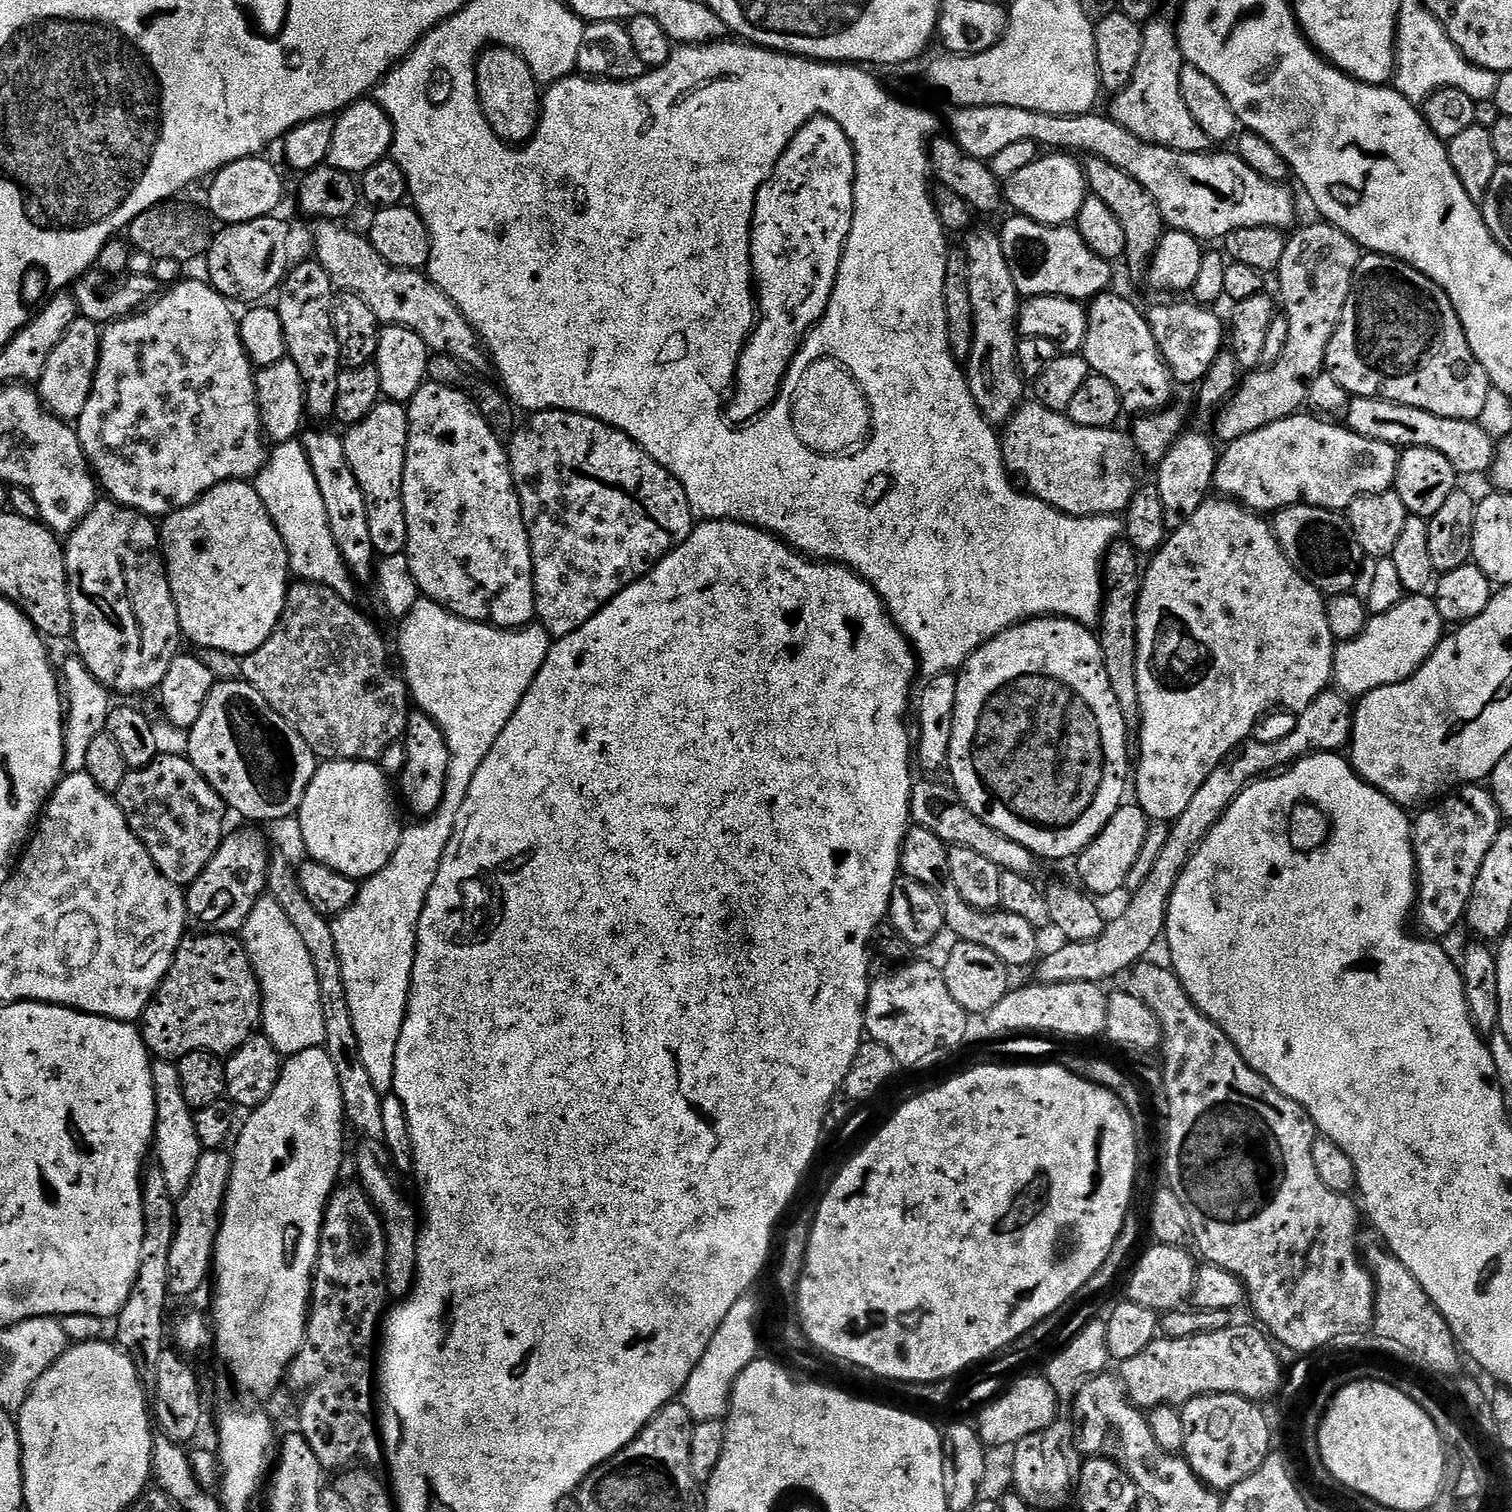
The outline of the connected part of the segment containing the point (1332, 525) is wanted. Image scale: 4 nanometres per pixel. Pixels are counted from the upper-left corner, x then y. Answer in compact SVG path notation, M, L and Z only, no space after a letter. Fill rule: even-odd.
M1291 504L1289 508L1281 508L1275 513L1271 525L1280 542L1280 549L1289 562L1325 597L1341 596L1353 591L1365 554L1358 546L1358 538L1354 538L1347 515L1330 508Z

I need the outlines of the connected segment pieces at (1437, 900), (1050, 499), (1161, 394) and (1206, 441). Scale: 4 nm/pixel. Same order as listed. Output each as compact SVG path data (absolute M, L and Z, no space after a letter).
M1484 786L1461 787L1421 812L1412 829L1418 881L1414 920L1428 931L1425 933L1429 937L1444 938L1440 936L1454 931L1456 923L1465 919L1474 878L1478 878L1482 861L1494 846L1494 838L1498 838L1502 817L1491 791Z
M1024 402L1017 408L1016 413L1010 417L1007 424L1003 425L1000 449L1004 452L1004 466L1008 469L1008 475L1012 477L1013 481L1027 495L1035 496L1037 500L1046 502L1049 506L1057 508L1057 510L1064 512L1067 516L1111 516L1113 514L1123 513L1130 502L1130 498L1136 493L1138 487L1137 481L1132 481L1132 460L1134 461L1132 441L1125 433L1123 436L1122 433L1116 431L1117 429L1115 427L1083 428L1075 424L1065 413L1055 412L1035 402Z
M1109 290L1087 305L1088 334L1083 357L1095 375L1110 378L1120 395L1125 413L1147 414L1169 407L1174 379L1171 369L1160 352L1160 346L1151 332L1148 317L1124 296L1115 296Z
M1185 431L1183 436L1176 439L1174 446L1170 446L1166 458L1162 458L1162 462L1155 469L1154 483L1158 486L1158 494L1162 494L1162 507L1166 509L1166 526L1170 530L1182 526L1186 518L1191 518L1194 510L1198 510L1198 506L1209 499L1213 491L1218 448L1216 452L1217 445L1209 433L1208 436L1204 432Z

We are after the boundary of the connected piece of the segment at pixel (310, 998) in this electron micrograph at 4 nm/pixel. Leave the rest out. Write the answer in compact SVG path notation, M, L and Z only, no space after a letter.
M261 898L242 929L244 948L260 983L263 1035L279 1050L281 1057L297 1056L302 1050L319 1048L326 1038L318 975L310 950L306 950L294 922L286 918L282 906L270 898Z

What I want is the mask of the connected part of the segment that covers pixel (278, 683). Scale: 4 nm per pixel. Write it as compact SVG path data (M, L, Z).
M300 580L288 589L278 626L258 650L240 661L242 677L282 718L302 734L321 761L379 761L384 749L403 737L408 725L410 693L399 671L392 669L388 644L380 632L345 598L325 584Z

